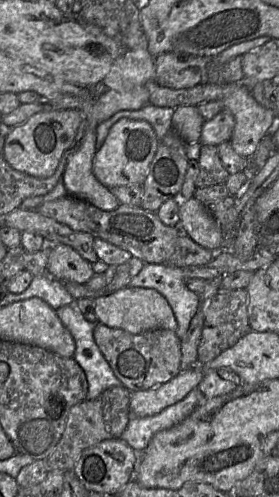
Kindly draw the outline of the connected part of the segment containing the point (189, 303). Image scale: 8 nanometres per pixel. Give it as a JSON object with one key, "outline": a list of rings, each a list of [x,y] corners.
{"outline":[[[145,264],[128,286],[149,288],[159,292],[175,316],[176,335],[181,339],[187,334],[191,319],[200,303],[200,295],[186,287],[182,268],[169,264]]]}

